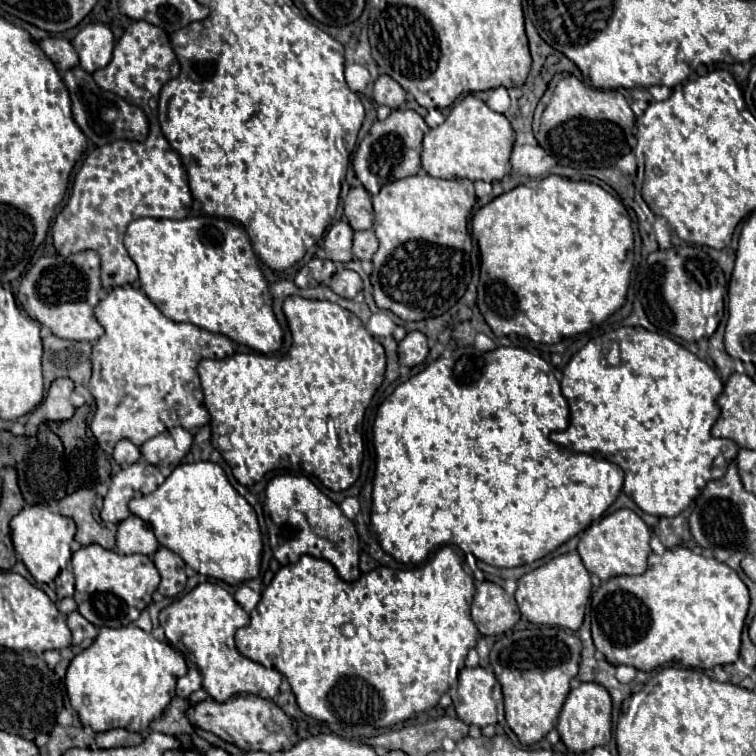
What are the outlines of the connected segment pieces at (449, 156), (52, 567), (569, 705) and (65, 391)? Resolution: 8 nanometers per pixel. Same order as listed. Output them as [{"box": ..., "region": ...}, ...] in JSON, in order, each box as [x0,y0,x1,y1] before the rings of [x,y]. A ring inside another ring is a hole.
[{"box":[422,95,514,181],"region":[[[466,95],[446,121],[424,135],[424,149],[422,149],[422,167],[428,175],[440,179],[460,179],[466,177],[470,181],[500,181],[502,177],[510,175],[510,155],[514,147],[514,131],[510,121],[488,109],[484,101],[474,95]]]},{"box":[10,505,76,583],"region":[[[30,505],[30,507],[24,507],[10,521],[10,527],[12,527],[14,549],[16,549],[16,553],[20,553],[30,575],[38,583],[52,583],[56,579],[56,575],[70,561],[70,555],[72,555],[70,543],[76,533],[76,523],[68,517],[62,517],[60,513],[52,513],[46,505]]]},{"box":[556,683,612,753],"region":[[[580,683],[578,687],[574,687],[568,693],[566,701],[564,701],[564,707],[560,711],[560,721],[556,725],[564,745],[572,753],[582,753],[582,751],[590,751],[598,745],[606,745],[612,737],[610,711],[612,711],[612,699],[610,699],[608,691],[602,685],[598,685],[598,683]]]},{"box":[32,379,74,421],"region":[[[56,379],[46,395],[46,399],[32,411],[44,417],[44,421],[66,421],[74,415],[74,405],[70,403],[70,393],[74,391],[72,379]]]}]

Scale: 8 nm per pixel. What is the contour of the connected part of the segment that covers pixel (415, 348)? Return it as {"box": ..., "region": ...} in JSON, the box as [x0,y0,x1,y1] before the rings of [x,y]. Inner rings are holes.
{"box":[398,331,428,367],"region":[[[420,331],[408,333],[398,343],[398,355],[400,355],[400,363],[406,365],[406,367],[420,365],[428,355],[428,339],[426,339],[426,335],[420,333]]]}

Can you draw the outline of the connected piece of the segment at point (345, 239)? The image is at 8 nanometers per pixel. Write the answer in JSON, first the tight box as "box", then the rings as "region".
{"box":[324,221,352,263],"region":[[[346,221],[334,223],[324,235],[324,251],[330,261],[348,263],[352,259],[352,227]]]}

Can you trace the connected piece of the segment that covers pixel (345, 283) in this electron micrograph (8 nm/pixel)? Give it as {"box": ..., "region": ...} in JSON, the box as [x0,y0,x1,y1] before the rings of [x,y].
{"box":[330,269,362,299],"region":[[[342,269],[332,275],[330,289],[344,299],[354,299],[362,291],[362,279],[358,273],[354,273],[350,269]]]}

